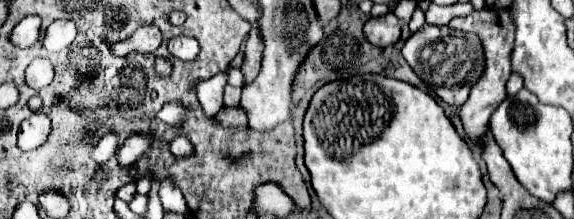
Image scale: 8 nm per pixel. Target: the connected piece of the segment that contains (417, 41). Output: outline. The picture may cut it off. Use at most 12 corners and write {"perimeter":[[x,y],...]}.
{"perimeter":[[425,24],[401,50],[447,104],[483,72],[475,34]]}

